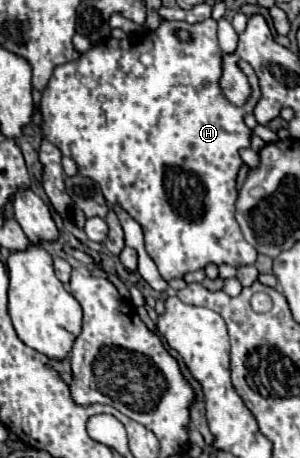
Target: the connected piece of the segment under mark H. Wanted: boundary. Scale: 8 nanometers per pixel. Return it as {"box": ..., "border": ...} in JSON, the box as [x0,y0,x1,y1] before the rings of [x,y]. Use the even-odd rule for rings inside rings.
{"box":[41,18,261,280],"border":[[[213,18],[203,20],[199,24],[187,24],[187,22],[167,22],[161,20],[159,30],[155,32],[141,32],[141,34],[133,34],[127,36],[125,40],[117,40],[117,38],[109,38],[93,48],[89,48],[87,52],[83,52],[77,60],[65,62],[61,66],[57,66],[43,90],[43,98],[41,98],[41,114],[43,114],[43,136],[55,144],[63,156],[69,156],[77,162],[79,166],[79,174],[95,180],[101,190],[105,200],[109,202],[109,206],[113,204],[121,204],[143,228],[145,234],[145,250],[147,254],[153,258],[155,266],[159,268],[159,274],[163,276],[163,280],[173,280],[173,278],[183,278],[187,272],[195,272],[205,268],[207,264],[231,264],[231,266],[241,266],[241,264],[253,264],[257,258],[257,250],[243,238],[239,224],[235,220],[235,200],[237,200],[237,188],[235,188],[235,180],[237,180],[237,172],[241,168],[241,158],[239,158],[239,150],[241,148],[249,148],[249,138],[251,138],[251,130],[245,126],[243,122],[243,114],[245,112],[253,112],[253,106],[259,102],[261,98],[261,90],[257,84],[257,76],[253,72],[253,68],[243,62],[243,72],[249,78],[251,84],[251,96],[249,102],[245,102],[243,106],[235,106],[231,104],[221,86],[219,86],[219,78],[223,74],[223,54],[221,48],[217,44],[217,22]],[[177,30],[189,30],[193,34],[193,42],[181,42],[177,38]]]}

